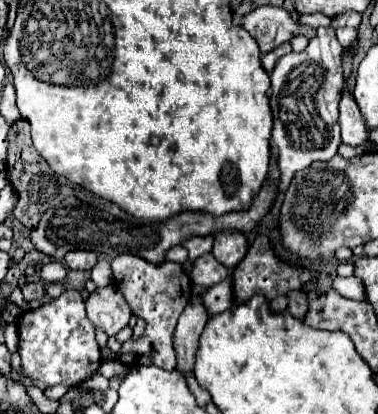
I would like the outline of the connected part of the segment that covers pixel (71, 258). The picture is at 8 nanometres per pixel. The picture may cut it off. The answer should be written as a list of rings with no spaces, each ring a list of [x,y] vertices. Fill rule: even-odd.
[[[71,251],[63,259],[65,267],[69,269],[79,269],[79,271],[89,271],[97,263],[95,251]]]

